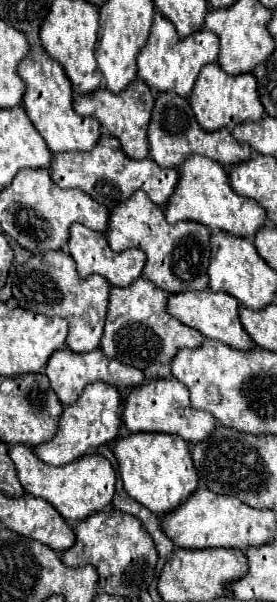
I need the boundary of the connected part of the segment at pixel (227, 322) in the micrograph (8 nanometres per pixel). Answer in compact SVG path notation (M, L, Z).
M206 289L206 291L198 291L198 293L186 291L186 293L168 295L166 311L172 317L176 317L178 321L182 321L184 325L188 325L192 329L198 329L204 337L222 341L222 343L226 343L226 345L230 345L234 349L240 349L240 351L256 347L252 343L252 339L244 333L242 325L240 325L240 319L238 319L238 301L234 297L230 297L228 293L214 293L214 291Z

